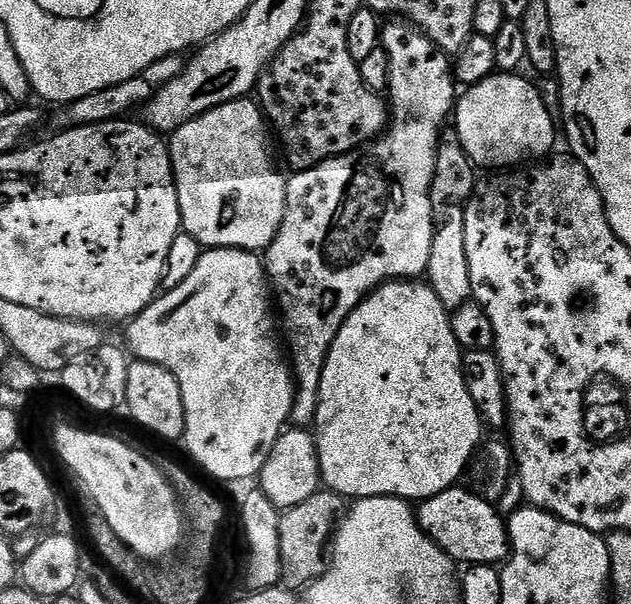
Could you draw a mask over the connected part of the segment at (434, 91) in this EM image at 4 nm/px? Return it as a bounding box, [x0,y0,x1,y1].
[264,18,456,426]

